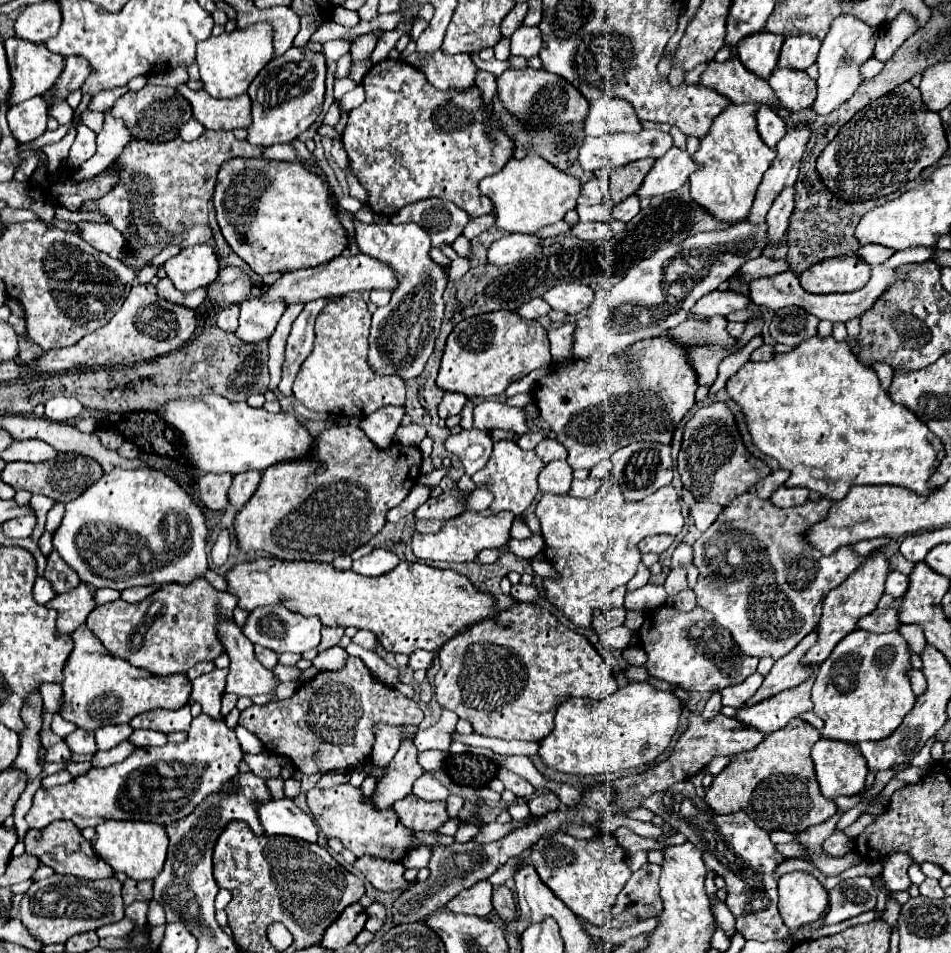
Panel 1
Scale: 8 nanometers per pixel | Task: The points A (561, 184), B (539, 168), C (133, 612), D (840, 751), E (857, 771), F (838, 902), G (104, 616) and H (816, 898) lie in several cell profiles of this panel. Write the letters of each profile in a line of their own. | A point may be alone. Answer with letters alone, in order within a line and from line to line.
A B
C G
D E
F
H

